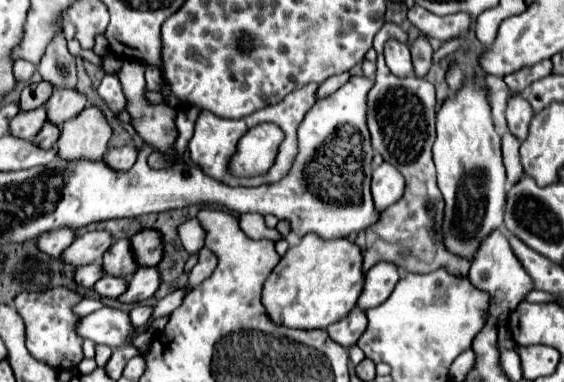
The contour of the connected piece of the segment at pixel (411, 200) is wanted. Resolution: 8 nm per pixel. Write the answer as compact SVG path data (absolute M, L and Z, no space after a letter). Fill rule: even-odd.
M378 54L378 70L376 70L376 84L370 90L370 114L368 114L368 128L372 134L372 146L386 162L398 168L398 172L406 180L404 196L380 212L378 222L370 228L358 232L356 244L362 252L362 272L366 274L378 262L390 262L398 266L402 272L432 272L436 268L448 268L454 274L468 274L470 262L458 254L448 252L442 234L442 218L444 218L444 200L440 188L436 184L436 168L432 162L432 144L436 140L434 118L436 118L436 98L434 86L424 78L398 78L394 76L384 56ZM416 234L424 236L422 250L410 252L410 238Z

